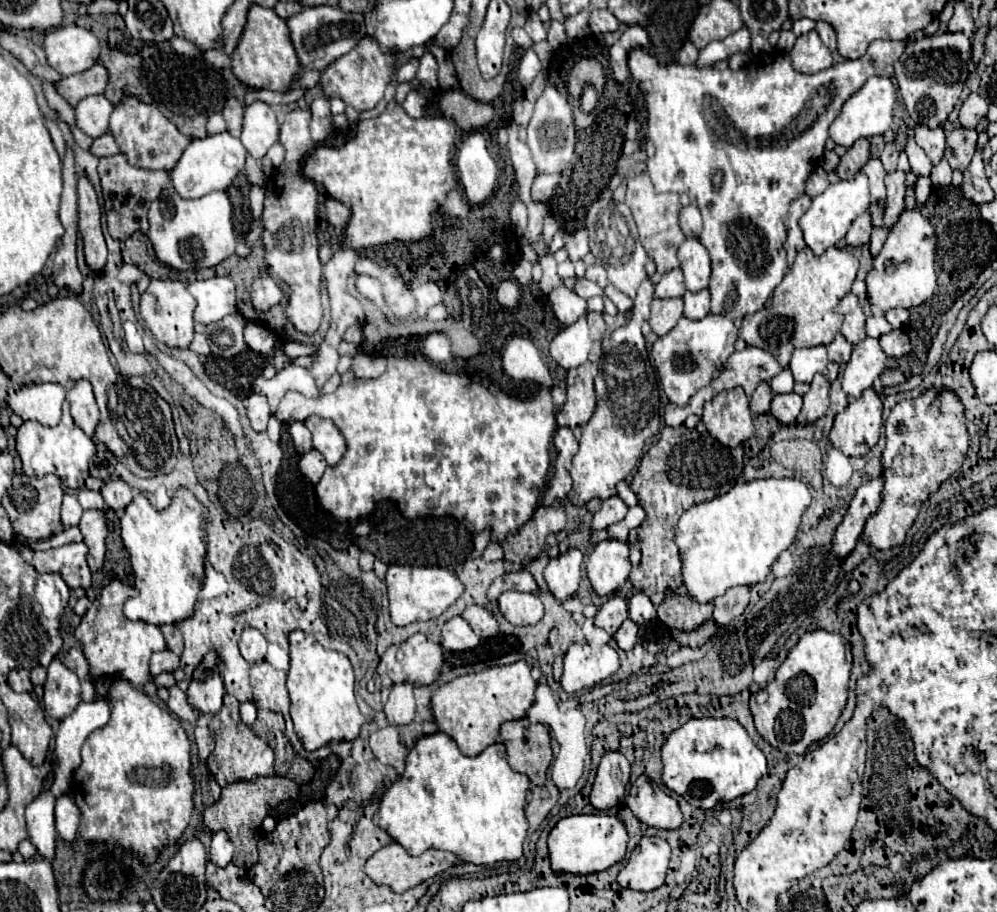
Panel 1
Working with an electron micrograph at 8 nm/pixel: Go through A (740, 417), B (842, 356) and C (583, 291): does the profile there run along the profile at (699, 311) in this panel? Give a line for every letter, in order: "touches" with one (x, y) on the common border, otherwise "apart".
A: apart
B: apart
C: apart

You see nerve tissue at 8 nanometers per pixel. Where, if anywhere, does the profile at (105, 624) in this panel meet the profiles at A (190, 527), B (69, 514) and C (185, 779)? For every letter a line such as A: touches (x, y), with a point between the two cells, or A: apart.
A: touches (134, 619)
B: apart
C: touches (131, 684)

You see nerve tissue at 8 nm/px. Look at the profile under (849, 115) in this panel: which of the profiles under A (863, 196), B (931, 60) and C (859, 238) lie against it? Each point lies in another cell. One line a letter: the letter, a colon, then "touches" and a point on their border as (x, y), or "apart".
A: apart
B: touches (896, 88)
C: apart

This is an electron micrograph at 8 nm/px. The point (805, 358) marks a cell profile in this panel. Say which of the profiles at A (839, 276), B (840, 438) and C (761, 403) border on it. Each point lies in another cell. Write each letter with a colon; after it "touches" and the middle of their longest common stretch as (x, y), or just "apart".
A: touches (804, 347)
B: apart
C: apart

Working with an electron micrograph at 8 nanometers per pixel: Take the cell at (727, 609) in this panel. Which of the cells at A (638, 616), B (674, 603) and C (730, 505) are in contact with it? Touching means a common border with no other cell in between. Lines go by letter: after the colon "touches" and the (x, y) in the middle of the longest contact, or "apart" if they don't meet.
A: apart
B: touches (712, 610)
C: touches (728, 589)

